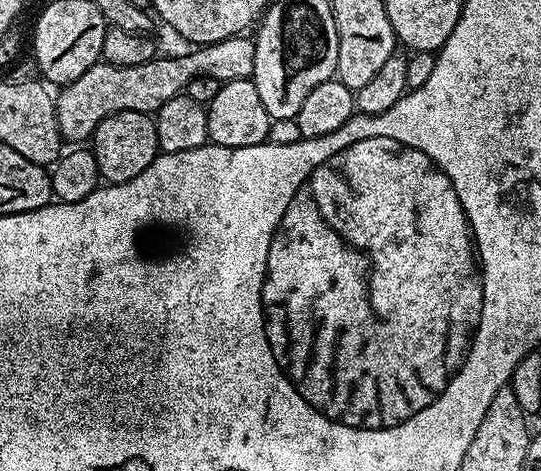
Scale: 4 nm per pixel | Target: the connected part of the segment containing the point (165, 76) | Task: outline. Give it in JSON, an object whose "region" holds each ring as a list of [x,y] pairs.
{"region":[[[241,34],[225,41],[196,46],[188,55],[171,55],[168,59],[156,57],[132,67],[118,67],[106,61],[94,63],[89,69],[85,69],[85,73],[81,73],[81,77],[77,77],[77,81],[66,84],[60,90],[63,92],[54,96],[59,132],[68,144],[82,144],[90,140],[97,125],[101,125],[107,115],[116,115],[122,111],[157,112],[161,105],[165,105],[165,101],[184,94],[189,81],[193,81],[198,75],[213,77],[220,84],[250,79],[254,60],[255,40]]]}

